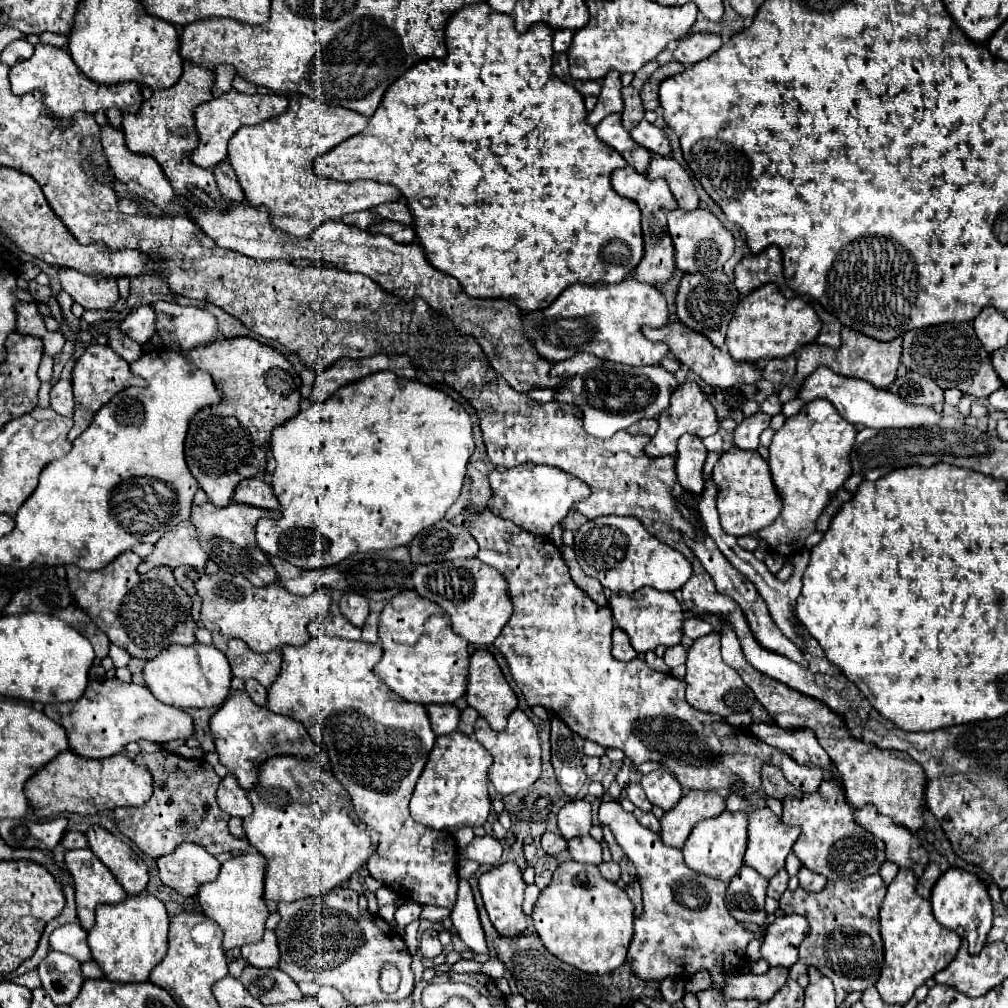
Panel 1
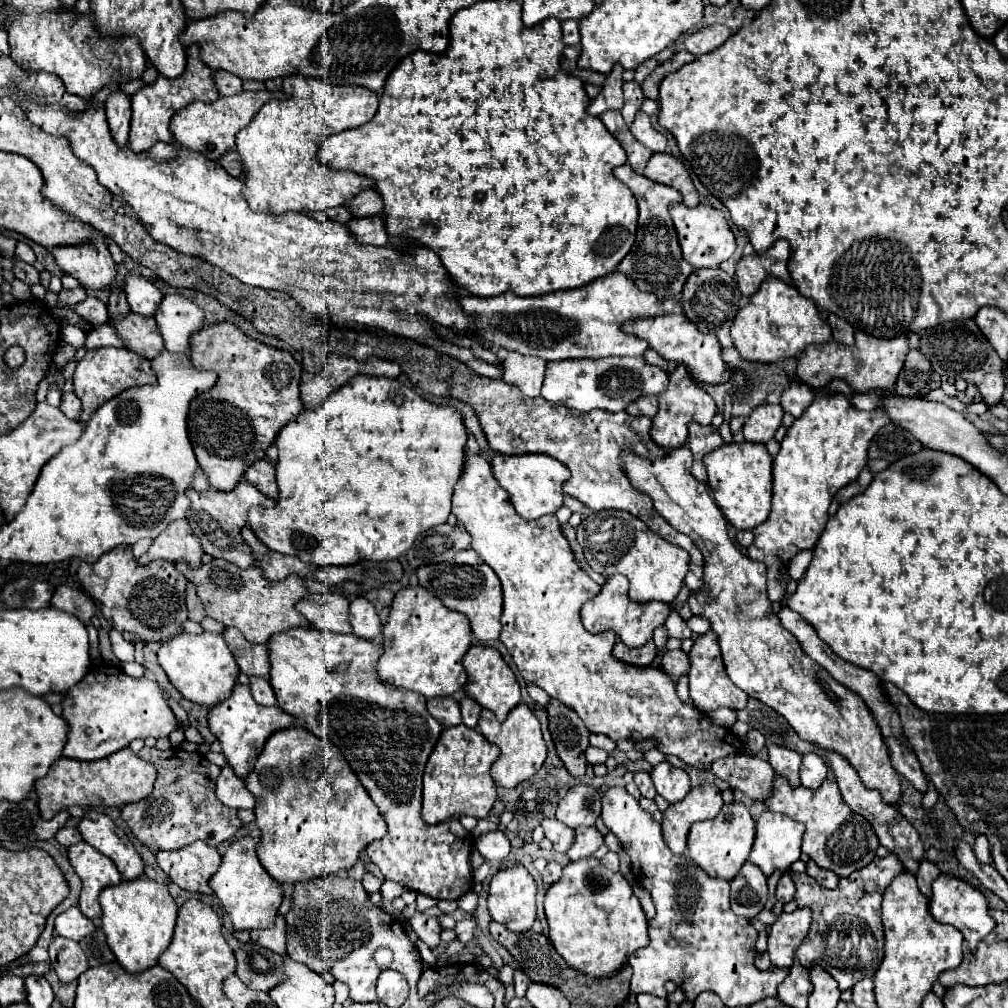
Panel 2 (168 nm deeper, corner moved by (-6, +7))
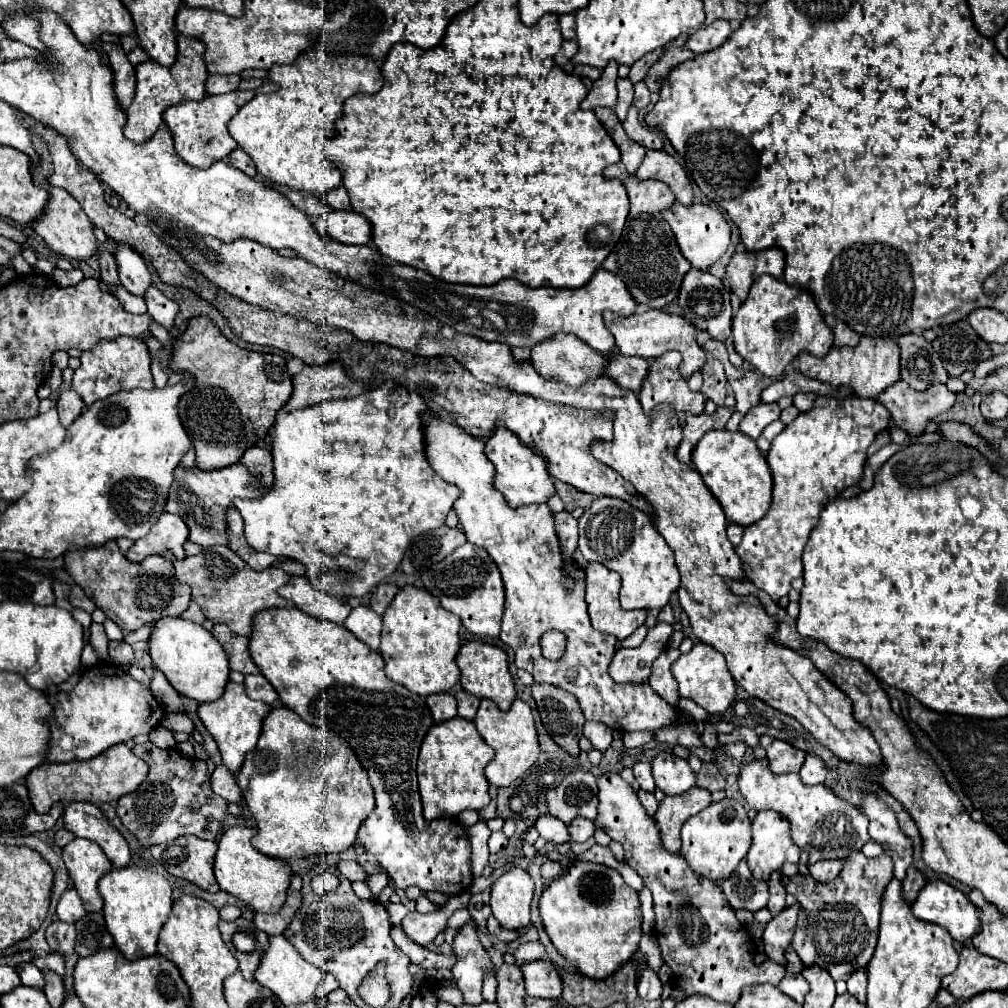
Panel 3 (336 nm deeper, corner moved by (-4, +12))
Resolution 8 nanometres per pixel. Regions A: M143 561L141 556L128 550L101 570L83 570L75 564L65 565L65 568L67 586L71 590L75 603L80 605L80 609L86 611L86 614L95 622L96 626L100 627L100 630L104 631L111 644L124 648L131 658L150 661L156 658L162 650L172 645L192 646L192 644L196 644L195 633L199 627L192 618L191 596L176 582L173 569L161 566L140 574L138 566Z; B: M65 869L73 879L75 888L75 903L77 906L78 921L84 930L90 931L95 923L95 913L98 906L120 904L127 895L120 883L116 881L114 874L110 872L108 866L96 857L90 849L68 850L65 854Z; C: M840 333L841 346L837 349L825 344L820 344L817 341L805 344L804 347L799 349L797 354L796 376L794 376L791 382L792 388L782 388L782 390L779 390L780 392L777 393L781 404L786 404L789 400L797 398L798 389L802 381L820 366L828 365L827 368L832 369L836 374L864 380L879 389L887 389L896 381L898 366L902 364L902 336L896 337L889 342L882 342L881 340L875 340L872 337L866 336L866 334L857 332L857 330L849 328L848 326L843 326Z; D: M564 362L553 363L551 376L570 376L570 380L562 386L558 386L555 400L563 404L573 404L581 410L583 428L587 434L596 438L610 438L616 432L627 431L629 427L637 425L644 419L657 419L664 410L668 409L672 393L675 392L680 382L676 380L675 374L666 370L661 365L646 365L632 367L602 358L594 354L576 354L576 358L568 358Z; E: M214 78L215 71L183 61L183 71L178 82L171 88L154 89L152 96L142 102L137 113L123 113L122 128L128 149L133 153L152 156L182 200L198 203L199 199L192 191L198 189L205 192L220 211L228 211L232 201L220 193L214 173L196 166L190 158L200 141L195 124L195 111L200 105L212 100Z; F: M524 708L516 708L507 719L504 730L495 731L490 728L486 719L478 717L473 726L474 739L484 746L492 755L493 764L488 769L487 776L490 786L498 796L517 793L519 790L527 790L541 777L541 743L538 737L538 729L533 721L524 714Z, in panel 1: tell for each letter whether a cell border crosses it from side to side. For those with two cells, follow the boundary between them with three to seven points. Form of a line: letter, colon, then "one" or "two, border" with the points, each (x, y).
A: one
B: one
C: one
D: one
E: one
F: one

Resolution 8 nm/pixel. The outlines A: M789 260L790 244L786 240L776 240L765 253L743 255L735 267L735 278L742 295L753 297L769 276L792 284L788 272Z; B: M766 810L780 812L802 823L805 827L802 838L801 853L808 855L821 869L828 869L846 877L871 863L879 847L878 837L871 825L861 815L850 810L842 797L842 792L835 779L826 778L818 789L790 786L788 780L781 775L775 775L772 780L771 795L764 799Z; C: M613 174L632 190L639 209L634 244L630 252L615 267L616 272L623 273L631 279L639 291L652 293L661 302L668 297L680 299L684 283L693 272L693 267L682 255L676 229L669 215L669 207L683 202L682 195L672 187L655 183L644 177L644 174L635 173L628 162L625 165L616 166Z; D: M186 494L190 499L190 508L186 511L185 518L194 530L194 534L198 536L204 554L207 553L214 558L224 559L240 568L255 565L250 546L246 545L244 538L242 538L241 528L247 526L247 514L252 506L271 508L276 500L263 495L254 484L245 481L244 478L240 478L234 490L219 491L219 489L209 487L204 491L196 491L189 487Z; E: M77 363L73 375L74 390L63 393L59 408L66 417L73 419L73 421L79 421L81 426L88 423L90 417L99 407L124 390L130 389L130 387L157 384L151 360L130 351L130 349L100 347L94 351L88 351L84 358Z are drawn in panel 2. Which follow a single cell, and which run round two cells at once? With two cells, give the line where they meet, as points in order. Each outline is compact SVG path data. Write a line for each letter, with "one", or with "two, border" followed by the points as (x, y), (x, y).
A: one
B: one
C: one
D: one
E: two, border (72, 392), (80, 402), (79, 420)

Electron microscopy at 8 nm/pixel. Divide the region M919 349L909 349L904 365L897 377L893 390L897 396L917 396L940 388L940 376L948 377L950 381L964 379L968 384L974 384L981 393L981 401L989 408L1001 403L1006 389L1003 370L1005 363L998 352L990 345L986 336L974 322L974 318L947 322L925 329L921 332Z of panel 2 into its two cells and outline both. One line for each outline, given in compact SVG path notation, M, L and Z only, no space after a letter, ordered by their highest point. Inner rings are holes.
M974 318L939 324L923 330L921 336L919 351L930 361L933 371L948 377L950 381L964 379L968 384L976 385L982 396L981 401L989 408L1001 403L1006 389L1003 374L1005 363L977 327Z
M909 349L906 355L904 365L900 370L900 374L897 377L896 384L894 384L893 390L897 396L917 396L920 397L925 393L940 388L941 375L938 375L936 371L933 371L930 361L919 349Z

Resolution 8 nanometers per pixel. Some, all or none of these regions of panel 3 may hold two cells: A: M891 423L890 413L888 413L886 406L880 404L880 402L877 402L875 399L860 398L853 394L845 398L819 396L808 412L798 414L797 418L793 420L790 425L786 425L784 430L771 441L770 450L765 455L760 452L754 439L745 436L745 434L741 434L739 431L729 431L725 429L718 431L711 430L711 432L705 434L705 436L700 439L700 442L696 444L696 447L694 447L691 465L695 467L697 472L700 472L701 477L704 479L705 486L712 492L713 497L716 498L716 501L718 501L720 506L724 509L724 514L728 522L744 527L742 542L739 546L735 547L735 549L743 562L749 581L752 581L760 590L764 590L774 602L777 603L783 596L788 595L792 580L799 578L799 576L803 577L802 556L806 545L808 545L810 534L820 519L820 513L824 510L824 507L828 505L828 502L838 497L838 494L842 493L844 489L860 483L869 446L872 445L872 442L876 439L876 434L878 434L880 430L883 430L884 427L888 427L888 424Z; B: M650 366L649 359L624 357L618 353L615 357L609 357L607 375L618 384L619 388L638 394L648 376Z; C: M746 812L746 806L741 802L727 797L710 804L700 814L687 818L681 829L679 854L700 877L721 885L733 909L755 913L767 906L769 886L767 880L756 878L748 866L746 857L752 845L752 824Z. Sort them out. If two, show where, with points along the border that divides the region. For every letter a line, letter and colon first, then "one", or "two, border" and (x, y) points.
A: two, border (765, 455), (772, 479), (769, 507), (757, 521), (744, 527)
B: one
C: two, border (745, 858), (734, 871), (720, 884)

